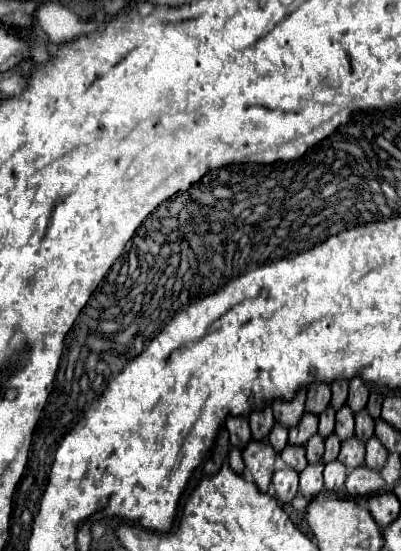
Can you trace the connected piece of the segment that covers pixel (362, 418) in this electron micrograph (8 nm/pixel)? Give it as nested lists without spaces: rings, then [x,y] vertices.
[[[366,409],[356,413],[354,419],[356,419],[356,437],[360,437],[360,441],[366,443],[368,437],[374,435],[374,419],[370,417],[370,413]]]

